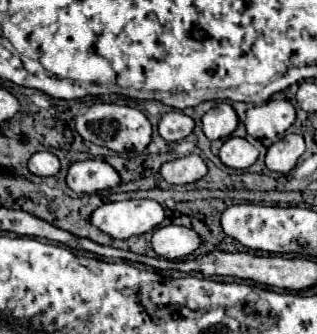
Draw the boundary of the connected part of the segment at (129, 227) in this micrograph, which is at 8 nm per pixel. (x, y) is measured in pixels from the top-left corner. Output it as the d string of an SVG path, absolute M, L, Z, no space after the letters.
M152 199L106 203L92 213L92 225L114 239L128 239L158 227L166 219L164 207Z

